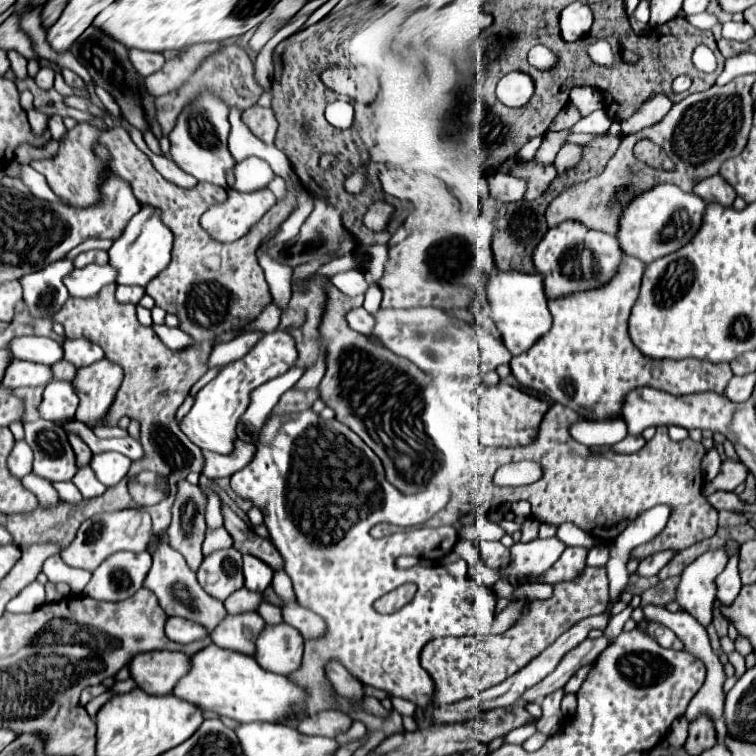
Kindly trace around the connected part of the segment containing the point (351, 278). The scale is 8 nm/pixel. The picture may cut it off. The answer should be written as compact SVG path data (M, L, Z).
M351 269L351 271L343 271L343 273L337 273L335 277L329 279L339 291L343 291L345 295L349 297L355 297L355 295L361 295L367 291L367 281L363 277L361 271L357 269Z

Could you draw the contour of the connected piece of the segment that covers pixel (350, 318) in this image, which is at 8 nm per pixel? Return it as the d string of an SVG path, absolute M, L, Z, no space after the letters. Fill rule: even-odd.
M363 307L359 309L351 309L351 313L345 315L347 319L347 325L357 331L357 333L363 333L363 335L371 335L371 325L373 325L373 315L367 313Z

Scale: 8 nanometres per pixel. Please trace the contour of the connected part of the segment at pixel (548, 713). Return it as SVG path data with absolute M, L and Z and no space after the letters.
M563 689L547 695L545 701L541 703L543 715L537 721L537 731L541 731L547 737L555 735L561 729L561 725L563 725L563 715L561 715L561 709L559 709L561 699L563 699Z

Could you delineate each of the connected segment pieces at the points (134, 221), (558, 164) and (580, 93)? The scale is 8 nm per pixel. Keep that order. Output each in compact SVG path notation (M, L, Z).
M141 207L141 211L131 217L123 235L111 245L109 261L111 267L117 271L117 285L141 285L145 287L157 273L161 273L171 259L171 245L173 235L159 219L159 209L155 207Z
M567 144L557 154L554 165L558 175L563 175L567 169L575 167L581 160L583 153L579 144Z
M575 87L575 89L571 89L569 99L579 107L583 117L589 115L591 111L595 111L595 109L603 109L605 107L601 91L595 89L595 87Z

